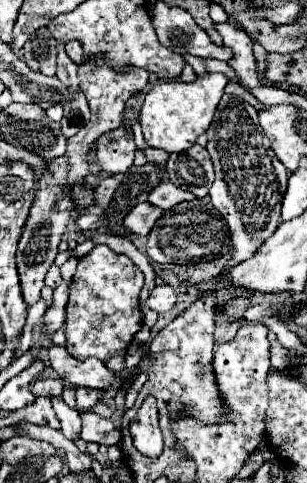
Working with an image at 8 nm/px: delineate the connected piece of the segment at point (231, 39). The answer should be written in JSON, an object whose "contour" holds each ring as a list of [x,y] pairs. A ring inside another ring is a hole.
{"contour":[[[230,22],[214,24],[214,28],[224,38],[224,46],[232,50],[232,58],[228,60],[228,64],[238,72],[244,88],[258,86],[260,80],[256,74],[256,62],[254,62],[254,54],[252,54],[252,38]]]}

